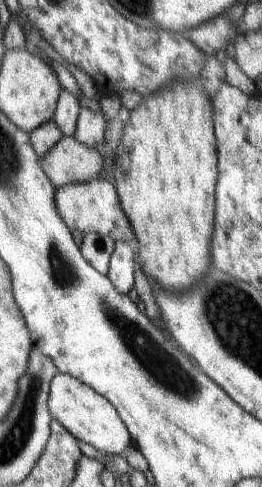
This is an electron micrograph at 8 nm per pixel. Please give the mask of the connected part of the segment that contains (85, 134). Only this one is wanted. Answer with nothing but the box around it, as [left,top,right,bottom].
[74,106,108,149]

